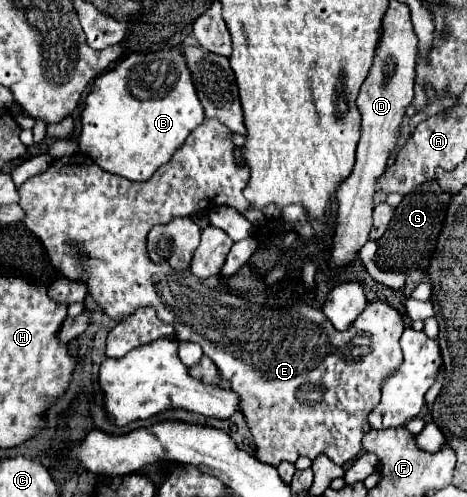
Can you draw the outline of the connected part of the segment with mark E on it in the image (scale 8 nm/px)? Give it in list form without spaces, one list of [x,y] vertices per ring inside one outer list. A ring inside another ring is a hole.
[[[205,119],[187,137],[187,143],[175,151],[171,163],[159,167],[145,183],[119,179],[117,175],[105,173],[87,159],[87,155],[73,153],[55,159],[47,171],[25,181],[19,187],[19,205],[25,211],[27,229],[41,239],[53,267],[67,279],[85,281],[89,295],[111,319],[125,319],[135,309],[149,305],[163,323],[175,327],[179,341],[195,341],[203,347],[203,353],[217,365],[221,377],[231,381],[231,389],[239,393],[241,409],[253,431],[257,459],[261,459],[261,463],[279,467],[281,461],[295,463],[299,457],[315,459],[317,455],[327,455],[333,463],[345,465],[361,451],[367,415],[379,403],[381,381],[403,361],[399,337],[405,327],[401,315],[387,303],[375,301],[365,307],[351,329],[341,333],[321,309],[311,305],[267,309],[265,305],[233,297],[233,293],[209,289],[197,277],[185,271],[171,271],[171,267],[151,263],[147,257],[145,237],[157,223],[187,217],[197,209],[211,207],[215,199],[217,205],[229,205],[241,213],[253,209],[243,195],[247,175],[247,167],[237,163],[231,131],[223,127],[219,119]]]

